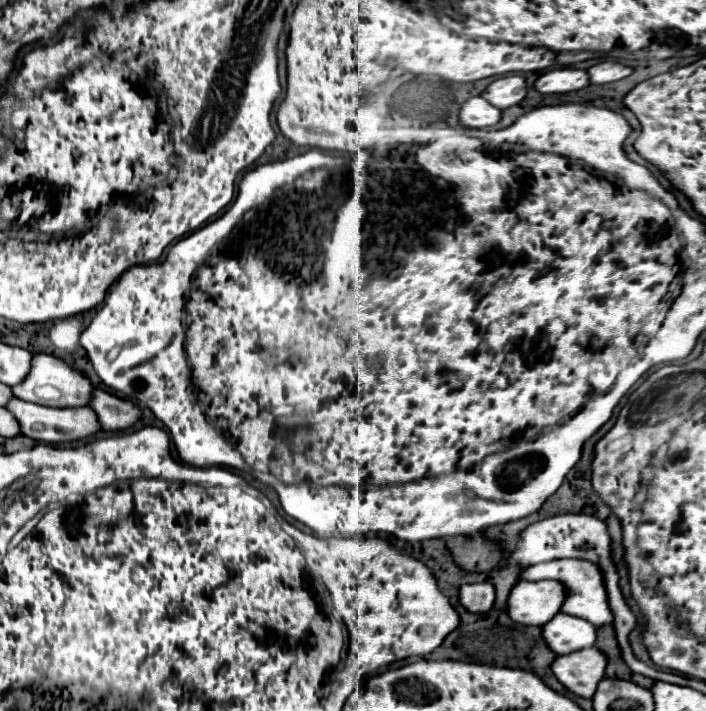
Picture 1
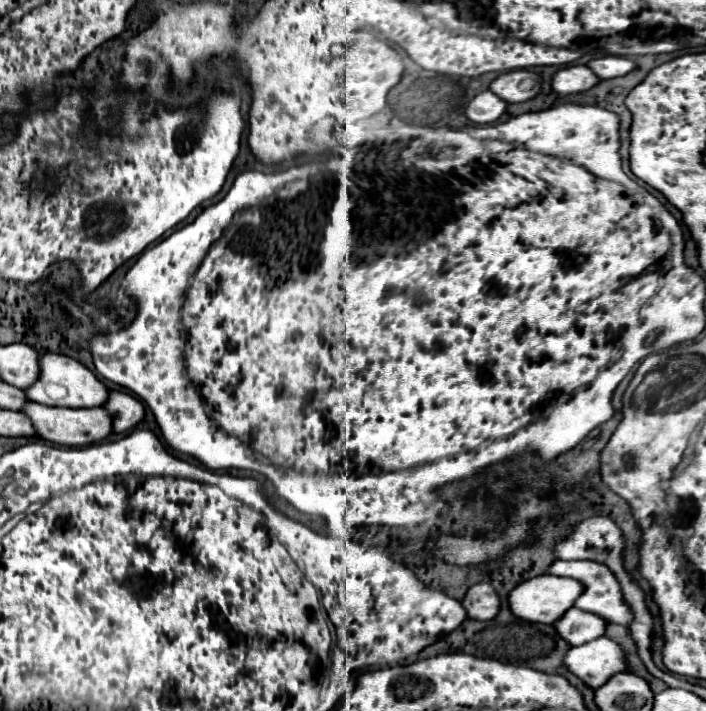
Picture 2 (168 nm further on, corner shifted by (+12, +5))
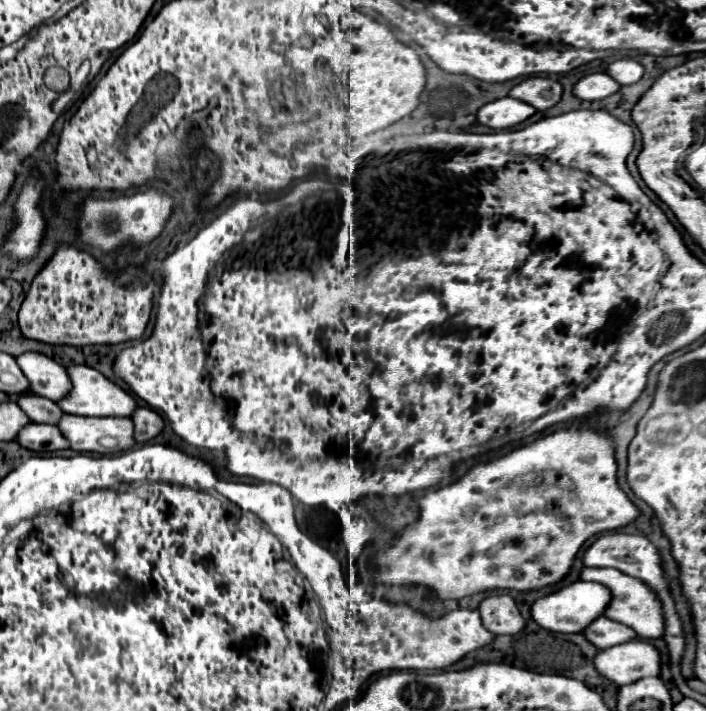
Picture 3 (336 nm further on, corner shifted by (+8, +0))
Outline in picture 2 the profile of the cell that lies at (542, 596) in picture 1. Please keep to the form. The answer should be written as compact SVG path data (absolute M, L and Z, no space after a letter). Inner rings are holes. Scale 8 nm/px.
M542 574L530 580L520 582L510 594L508 594L508 604L514 616L528 620L528 622L540 622L540 624L552 624L556 622L556 618L560 618L564 614L564 610L572 608L574 600L582 594L580 582L572 580L572 578L562 578L562 576L550 576L550 574Z

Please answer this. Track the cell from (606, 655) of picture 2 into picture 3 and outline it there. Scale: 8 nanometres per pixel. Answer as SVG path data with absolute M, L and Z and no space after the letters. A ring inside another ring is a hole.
M632 641L600 651L596 669L616 685L628 685L642 677L660 675L660 651L648 641Z

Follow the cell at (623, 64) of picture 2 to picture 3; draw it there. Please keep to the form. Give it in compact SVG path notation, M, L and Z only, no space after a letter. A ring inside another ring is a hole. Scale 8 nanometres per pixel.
M620 59L608 67L608 75L612 75L612 79L616 79L620 85L636 83L642 77L642 73L644 67L636 59Z

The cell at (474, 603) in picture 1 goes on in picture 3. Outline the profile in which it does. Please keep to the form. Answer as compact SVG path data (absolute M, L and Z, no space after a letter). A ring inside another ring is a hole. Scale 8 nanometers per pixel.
M510 595L488 597L480 603L478 611L484 627L496 635L518 635L526 627L526 621Z

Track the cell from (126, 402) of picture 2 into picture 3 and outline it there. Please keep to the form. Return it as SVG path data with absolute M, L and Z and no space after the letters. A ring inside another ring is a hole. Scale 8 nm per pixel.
M140 407L132 415L132 421L136 425L136 441L146 443L154 439L164 429L164 419L150 407Z

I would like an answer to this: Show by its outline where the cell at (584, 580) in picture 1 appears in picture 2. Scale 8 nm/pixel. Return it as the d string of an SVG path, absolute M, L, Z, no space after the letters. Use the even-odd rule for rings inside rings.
M554 560L548 570L548 574L556 574L556 576L568 576L568 578L574 578L578 580L584 590L582 594L576 598L574 606L584 610L584 612L590 612L590 614L596 614L600 618L604 618L606 622L614 622L614 624L622 624L626 626L630 620L632 620L632 612L628 610L626 602L624 602L624 596L622 596L622 590L618 586L618 580L614 578L614 574L610 572L608 566L600 564L600 562L592 562L592 560Z

